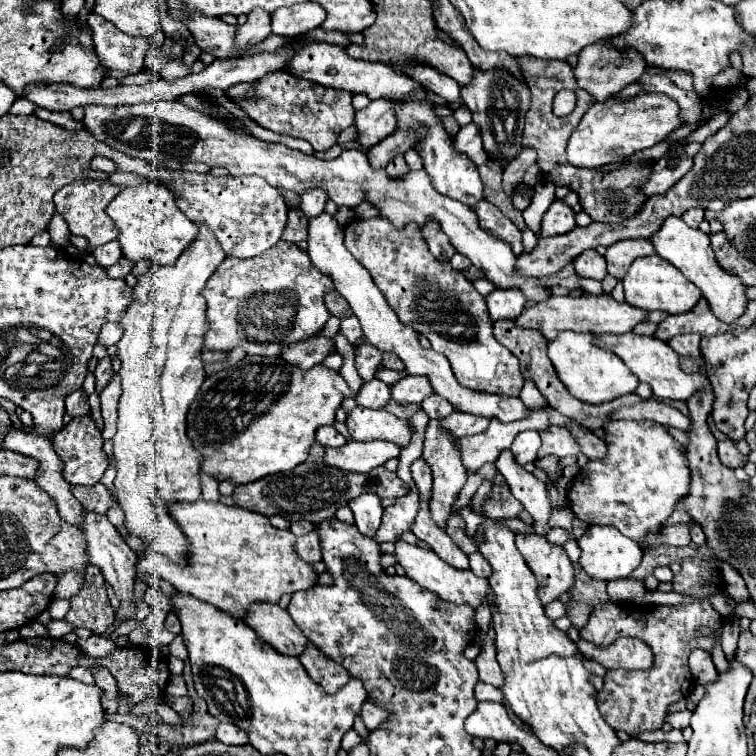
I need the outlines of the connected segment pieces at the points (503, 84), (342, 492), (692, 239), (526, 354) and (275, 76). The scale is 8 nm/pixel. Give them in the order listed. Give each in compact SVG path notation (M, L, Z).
M474 68L472 82L460 88L460 96L464 104L470 108L474 122L480 126L484 148L488 152L504 154L512 160L522 148L520 136L524 130L524 114L530 108L530 88L524 82L520 82L514 74L510 74L506 68Z
M314 442L310 446L306 462L298 464L294 470L264 476L252 484L246 484L244 488L234 488L232 498L240 508L260 512L264 516L282 516L288 522L322 522L334 518L334 512L340 506L346 506L350 500L366 492L374 492L380 498L400 498L408 492L408 486L396 476L396 472L390 472L384 466L378 466L368 474L344 472L340 468L328 466L324 462L324 446L320 442Z
M672 216L672 220L666 220L664 228L660 228L660 232L656 232L656 236L652 236L652 244L664 260L674 264L692 284L696 284L700 288L702 298L708 302L710 310L722 322L732 324L732 320L738 320L744 314L746 304L748 304L746 286L742 284L742 280L738 276L720 268L720 264L714 256L714 250L710 246L708 234L704 234L702 230L688 228L682 218Z
M496 320L494 322L494 336L496 340L506 346L518 360L520 360L520 370L522 370L522 376L524 380L532 380L536 384L536 388L542 392L542 396L548 400L548 404L558 410L560 414L568 416L570 420L576 420L578 424L582 424L584 428L588 430L596 430L600 428L602 424L608 422L608 414L612 414L614 410L618 410L620 406L632 406L632 404L640 404L642 398L638 398L636 394L628 394L628 396L622 396L618 400L612 400L612 402L606 402L606 404L600 404L600 406L590 406L590 404L584 404L580 400L576 400L570 392L566 392L564 384L560 382L560 378L556 376L556 370L546 354L546 348L548 348L548 342L546 338L536 332L536 330L526 330L526 328L520 328L518 324L514 324L512 320Z
M284 70L262 76L256 82L234 84L226 90L226 96L258 126L268 128L276 134L288 134L308 140L316 152L330 150L336 144L338 134L354 124L350 92L320 88L318 84L310 84L308 80L296 80L296 76Z

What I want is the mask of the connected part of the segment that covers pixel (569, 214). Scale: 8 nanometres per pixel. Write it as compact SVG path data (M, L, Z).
M554 200L552 206L546 210L546 214L542 216L542 224L540 224L540 236L558 236L558 234L566 234L576 226L574 222L574 212L568 204Z

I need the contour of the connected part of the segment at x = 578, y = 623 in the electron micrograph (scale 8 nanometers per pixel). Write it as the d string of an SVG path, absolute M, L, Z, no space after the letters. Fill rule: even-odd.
M571 603L566 608L566 615L570 618L572 625L578 630L584 627L588 621L593 608L583 603Z

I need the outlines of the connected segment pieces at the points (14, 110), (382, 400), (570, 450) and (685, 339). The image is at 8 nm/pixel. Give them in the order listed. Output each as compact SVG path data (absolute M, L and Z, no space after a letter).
M18 98L18 100L12 104L10 114L32 114L36 108L38 108L38 106L32 104L30 100L26 100L26 98Z
M374 378L374 380L362 384L362 388L354 400L356 400L356 404L366 406L366 408L384 408L388 398L390 398L390 386Z
M550 426L546 432L540 432L542 436L542 446L538 450L538 460L540 456L576 456L580 452L576 440L572 440L572 434L562 428L562 426Z
M680 334L680 336L672 336L668 340L668 346L682 354L682 356L690 356L692 360L696 360L700 366L704 366L704 360L700 356L700 334Z

